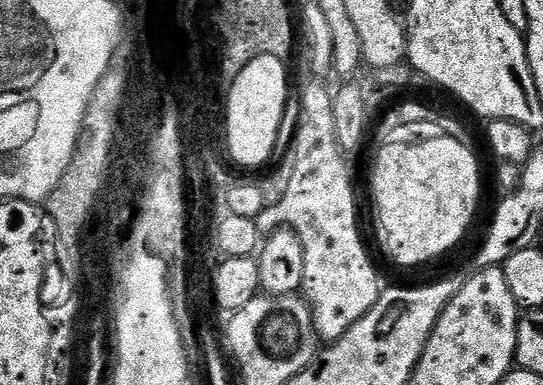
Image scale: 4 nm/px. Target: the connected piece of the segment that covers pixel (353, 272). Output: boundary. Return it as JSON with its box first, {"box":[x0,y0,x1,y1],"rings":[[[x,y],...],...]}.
{"box":[256,84,383,342],"rings":[[[309,84],[302,90],[291,151],[294,170],[290,184],[281,199],[266,206],[256,218],[261,233],[291,228],[303,242],[303,296],[313,312],[313,328],[325,342],[347,334],[375,306],[383,291],[377,268],[361,241],[353,176],[345,161],[346,153],[336,138],[333,98],[334,93],[321,84]]]}

